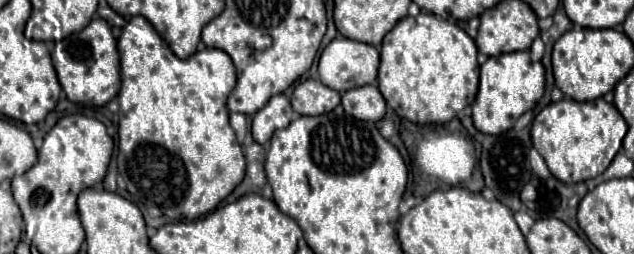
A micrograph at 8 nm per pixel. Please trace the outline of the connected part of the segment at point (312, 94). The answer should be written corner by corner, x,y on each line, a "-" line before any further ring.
305,80
299,82
291,96
293,110
297,114
319,116
323,112
331,112
341,104
341,94
319,80

